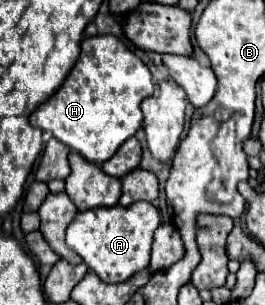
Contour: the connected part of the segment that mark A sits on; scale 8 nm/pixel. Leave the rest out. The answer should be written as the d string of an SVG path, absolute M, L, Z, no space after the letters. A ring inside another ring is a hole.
M136 201L128 207L96 207L78 213L66 229L66 245L76 251L82 261L106 283L120 283L146 269L150 263L150 245L160 225L160 213L152 203Z

